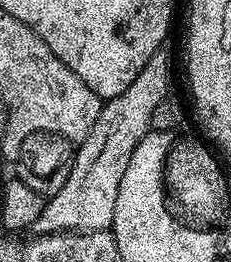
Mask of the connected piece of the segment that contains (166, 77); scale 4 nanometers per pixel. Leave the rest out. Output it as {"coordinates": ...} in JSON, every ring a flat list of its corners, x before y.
{"coordinates":[[160,50,148,58,148,66,136,74,124,94,103,103,92,130,77,145,74,160,69,161,68,182,46,200,46,208,40,218,36,218,35,233,104,232,113,225,116,194,120,194,120,182,132,158,132,150,140,146,140,138,150,133,152,110,170,95,170,56,166,50]]}

